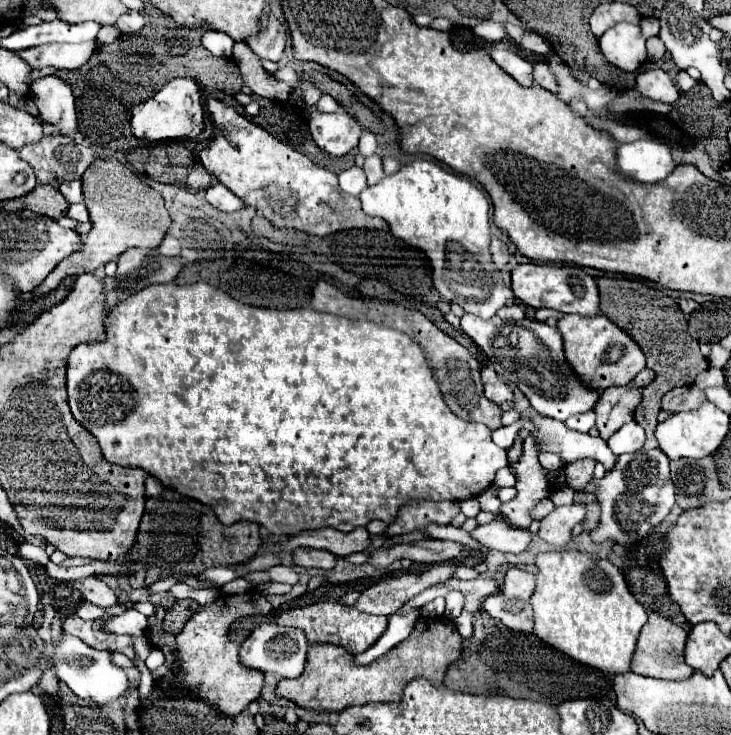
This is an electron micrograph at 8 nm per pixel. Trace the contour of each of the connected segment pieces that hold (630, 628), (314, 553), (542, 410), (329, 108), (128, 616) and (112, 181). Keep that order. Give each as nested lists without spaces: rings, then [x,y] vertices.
[[[581,550],[537,554],[535,566],[539,568],[537,588],[529,600],[535,612],[535,636],[609,676],[629,672],[647,612],[631,594],[621,570],[609,560]]]
[[[297,548],[293,552],[293,562],[303,568],[323,568],[331,570],[337,564],[337,556],[327,550],[313,550],[313,548]]]
[[[465,314],[461,318],[461,330],[487,354],[497,374],[499,370],[507,372],[507,380],[511,384],[517,384],[517,388],[531,402],[531,408],[537,410],[539,414],[557,420],[567,420],[569,416],[587,412],[597,404],[599,392],[587,390],[565,362],[563,340],[555,326],[547,326],[545,322],[529,318],[523,318],[521,322],[509,322],[501,320],[499,316],[483,320],[479,316]]]
[[[323,94],[321,98],[319,98],[319,102],[317,102],[317,110],[319,112],[337,112],[341,106],[331,98],[331,96],[327,96],[327,94]]]
[[[127,610],[121,616],[113,616],[109,622],[105,622],[103,630],[113,634],[143,634],[147,628],[147,618],[139,614],[137,610]]]
[[[95,160],[89,170],[85,170],[81,180],[85,206],[89,210],[91,220],[91,232],[83,236],[83,248],[79,252],[73,252],[69,258],[61,260],[59,266],[55,266],[55,270],[45,278],[45,282],[31,292],[31,298],[49,294],[67,276],[87,274],[97,270],[99,266],[105,266],[129,248],[159,248],[167,228],[171,226],[171,216],[165,208],[163,196],[151,186],[147,186],[143,180],[139,180],[119,160]]]

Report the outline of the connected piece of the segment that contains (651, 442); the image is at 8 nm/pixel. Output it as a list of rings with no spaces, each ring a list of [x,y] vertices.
[[[599,278],[599,294],[601,294],[601,314],[607,316],[613,324],[617,324],[623,332],[627,332],[643,350],[647,358],[647,368],[651,368],[657,378],[653,386],[643,390],[641,402],[635,408],[635,422],[643,426],[647,440],[643,450],[657,448],[657,440],[653,436],[653,430],[657,426],[657,412],[661,410],[661,398],[673,390],[675,386],[693,384],[697,374],[709,368],[707,360],[699,352],[699,342],[691,338],[687,332],[687,320],[677,302],[661,290],[647,288],[639,280],[629,278]]]

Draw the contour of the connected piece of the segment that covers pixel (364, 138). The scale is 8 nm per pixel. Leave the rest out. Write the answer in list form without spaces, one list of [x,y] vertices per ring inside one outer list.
[[[363,130],[361,132],[361,140],[359,140],[359,154],[361,156],[373,156],[375,152],[377,152],[377,138],[375,138],[375,134],[373,132],[369,132],[369,130]]]

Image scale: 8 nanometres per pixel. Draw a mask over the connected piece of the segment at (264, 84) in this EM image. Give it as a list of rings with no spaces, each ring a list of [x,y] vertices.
[[[239,44],[233,48],[233,58],[243,74],[245,84],[253,90],[253,94],[277,100],[277,102],[287,102],[289,94],[293,88],[289,88],[285,82],[275,80],[259,62],[259,58],[253,54],[253,50],[247,44]]]

